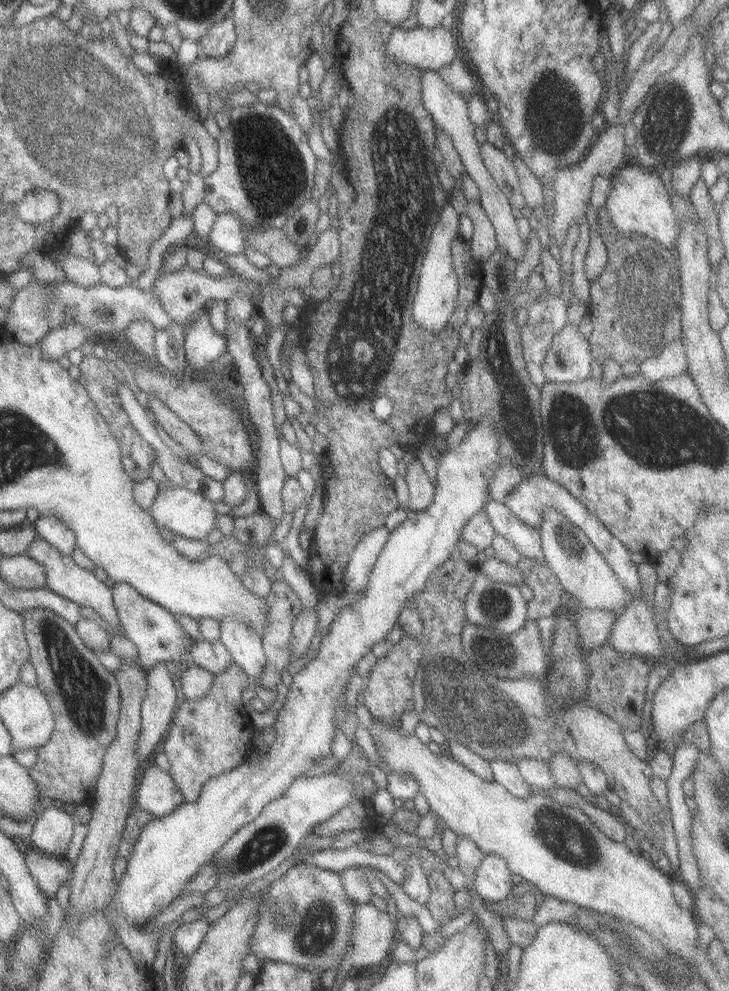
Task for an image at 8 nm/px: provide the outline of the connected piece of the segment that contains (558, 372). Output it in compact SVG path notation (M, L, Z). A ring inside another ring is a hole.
M567 320L566 325L551 337L544 353L544 359L540 365L546 382L575 382L582 381L589 376L591 362L593 362L589 343L581 337L577 326L570 324L571 320Z

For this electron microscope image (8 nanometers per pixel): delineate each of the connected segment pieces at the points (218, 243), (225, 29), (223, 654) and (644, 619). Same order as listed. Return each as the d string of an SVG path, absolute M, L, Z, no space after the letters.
M220 213L216 216L215 221L213 221L212 226L210 227L210 231L208 235L204 239L208 239L209 244L211 244L211 248L217 248L217 250L221 250L225 255L228 254L239 254L245 251L244 239L243 239L242 226L240 224L240 220L229 213Z
M227 16L211 26L200 38L199 44L201 44L201 50L205 57L221 58L231 51L235 39L232 20Z
M201 639L196 640L188 648L190 664L208 670L213 675L227 668L232 662L227 649L217 640L210 643Z
M646 560L637 564L638 574L638 597L631 600L623 609L616 614L612 625L609 627L606 644L608 644L615 652L623 655L637 655L644 658L649 664L658 661L663 657L663 647L659 642L656 622L652 617L652 600L655 590L655 584L658 582L654 565L649 564Z

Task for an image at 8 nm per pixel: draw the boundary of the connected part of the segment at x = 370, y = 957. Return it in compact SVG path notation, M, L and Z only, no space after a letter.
M371 903L353 906L350 934L349 946L340 965L341 968L350 968L353 974L379 966L396 942L393 921L389 919L387 912L379 912Z

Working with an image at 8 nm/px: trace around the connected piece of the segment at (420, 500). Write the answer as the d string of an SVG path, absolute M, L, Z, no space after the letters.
M413 458L406 466L405 483L408 490L408 511L419 512L425 510L432 501L433 486L426 475L422 464Z

